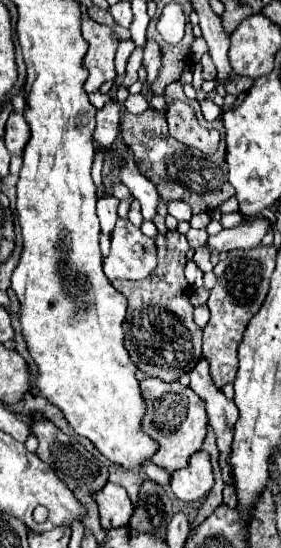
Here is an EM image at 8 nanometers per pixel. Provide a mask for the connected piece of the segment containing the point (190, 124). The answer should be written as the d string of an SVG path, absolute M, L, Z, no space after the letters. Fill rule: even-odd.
M171 102L167 110L167 124L169 124L169 134L187 144L193 146L205 154L213 154L219 144L219 130L203 128L197 118L195 110L185 104L185 102Z

